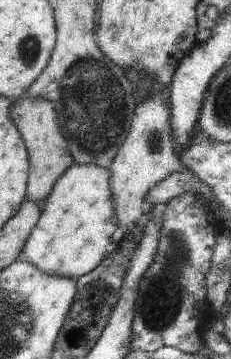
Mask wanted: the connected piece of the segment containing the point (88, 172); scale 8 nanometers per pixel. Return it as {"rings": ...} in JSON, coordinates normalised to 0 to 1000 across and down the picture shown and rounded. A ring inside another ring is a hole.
{"rings":[[[325,454],[190,560],[190,588],[113,669],[95,716],[199,760],[325,780],[398,758],[468,710],[506,635],[468,465]]]}

